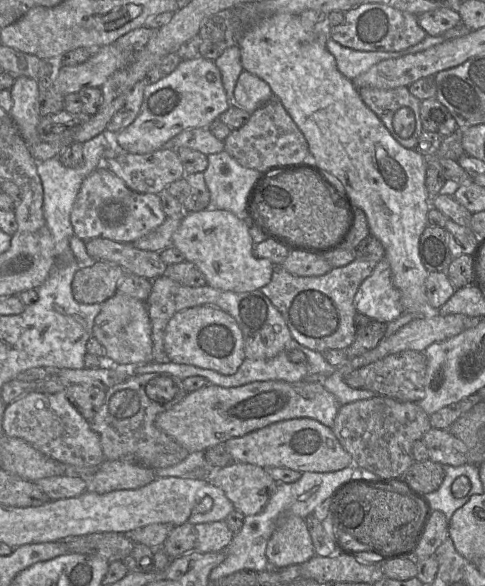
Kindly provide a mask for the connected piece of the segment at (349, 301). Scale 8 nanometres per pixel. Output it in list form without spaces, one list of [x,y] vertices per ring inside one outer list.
[[[356,258],[346,266],[332,267],[322,276],[300,277],[289,273],[282,265],[275,265],[271,281],[260,291],[282,314],[292,339],[299,344],[320,353],[332,349],[346,350],[356,338],[355,295],[361,283],[372,274],[374,266]]]

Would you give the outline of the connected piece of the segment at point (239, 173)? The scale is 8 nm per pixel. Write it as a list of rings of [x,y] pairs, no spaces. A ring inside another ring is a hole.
[[[225,150],[207,155],[208,167],[203,172],[205,183],[210,193],[209,205],[205,210],[227,210],[245,220],[244,208],[248,191],[258,176],[259,171],[241,166]]]

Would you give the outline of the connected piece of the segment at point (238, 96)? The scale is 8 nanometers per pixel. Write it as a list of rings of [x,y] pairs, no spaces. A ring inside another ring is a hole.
[[[243,70],[234,89],[234,98],[238,107],[252,114],[260,106],[271,101],[273,93],[264,80]]]

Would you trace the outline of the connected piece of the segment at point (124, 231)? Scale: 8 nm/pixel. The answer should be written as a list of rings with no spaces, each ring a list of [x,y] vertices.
[[[104,165],[97,167],[85,177],[71,211],[74,235],[84,241],[102,237],[133,243],[157,229],[166,218],[159,194],[131,190]]]

